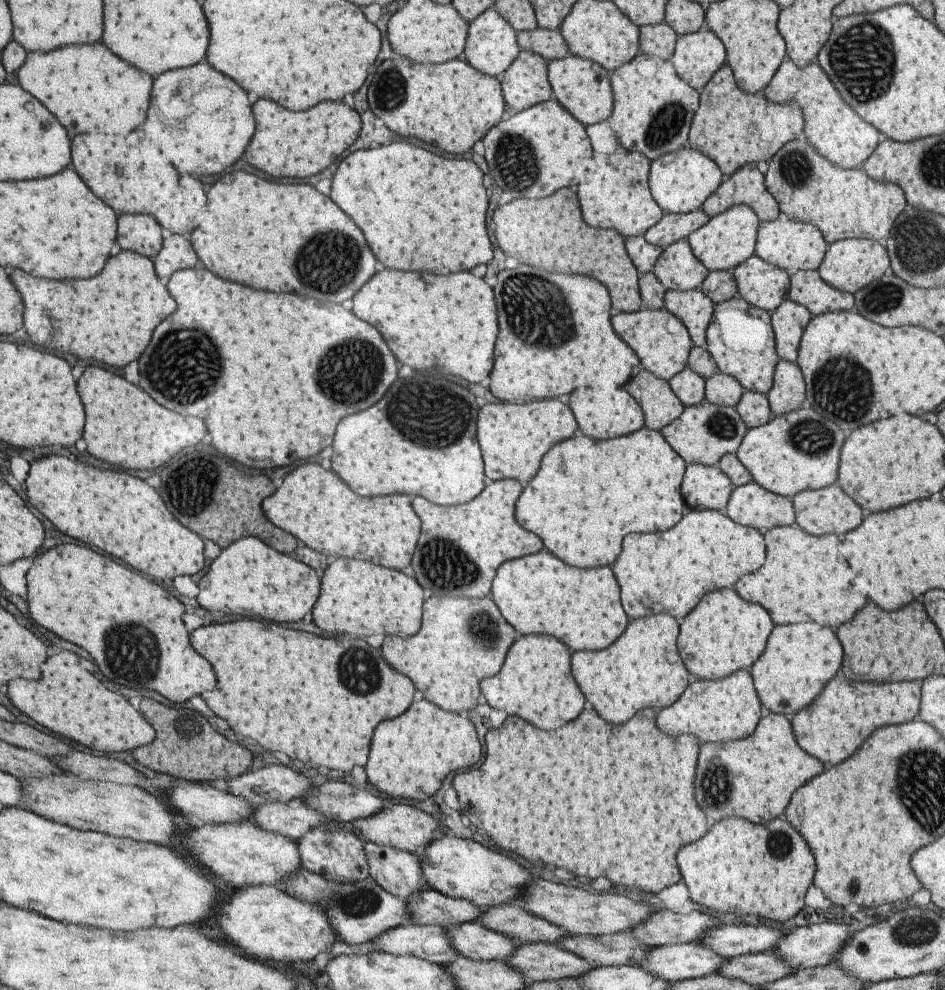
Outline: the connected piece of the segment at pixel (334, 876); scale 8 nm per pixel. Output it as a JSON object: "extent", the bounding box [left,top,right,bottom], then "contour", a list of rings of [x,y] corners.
{"extent":[297,821,369,884],"contour":[[[332,821],[318,824],[312,832],[298,838],[297,843],[302,866],[310,872],[324,876],[326,880],[346,884],[346,882],[363,881],[369,877],[368,862],[364,856],[364,842],[342,825]]]}

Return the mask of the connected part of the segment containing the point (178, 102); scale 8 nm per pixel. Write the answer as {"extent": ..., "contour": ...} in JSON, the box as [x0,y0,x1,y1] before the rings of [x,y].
{"extent":[142,58,256,178],"contour":[[[204,58],[194,66],[164,72],[156,77],[154,86],[152,112],[148,112],[148,124],[144,124],[142,130],[150,142],[160,142],[168,156],[180,152],[186,154],[186,158],[170,158],[180,174],[190,174],[194,178],[204,174],[212,176],[230,168],[244,154],[256,132],[256,122],[246,90],[242,90],[232,78],[212,68]]]}

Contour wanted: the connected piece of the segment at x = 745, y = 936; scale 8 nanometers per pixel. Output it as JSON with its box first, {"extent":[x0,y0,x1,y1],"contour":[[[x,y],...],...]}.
{"extent":[696,921,782,959],"contour":[[[742,921],[725,925],[721,923],[710,930],[696,944],[708,946],[720,958],[731,959],[738,955],[769,951],[782,940],[782,930],[769,927],[762,922],[759,926],[749,925]]]}

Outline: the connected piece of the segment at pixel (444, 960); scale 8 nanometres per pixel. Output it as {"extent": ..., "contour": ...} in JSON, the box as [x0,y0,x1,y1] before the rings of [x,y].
{"extent":[371,922,458,964],"contour":[[[410,922],[400,924],[396,928],[390,928],[388,932],[380,934],[378,938],[372,940],[371,948],[378,948],[380,952],[387,952],[392,956],[417,956],[422,960],[427,960],[432,964],[450,964],[458,954],[458,950],[450,944],[446,928],[438,925],[417,925]]]}

